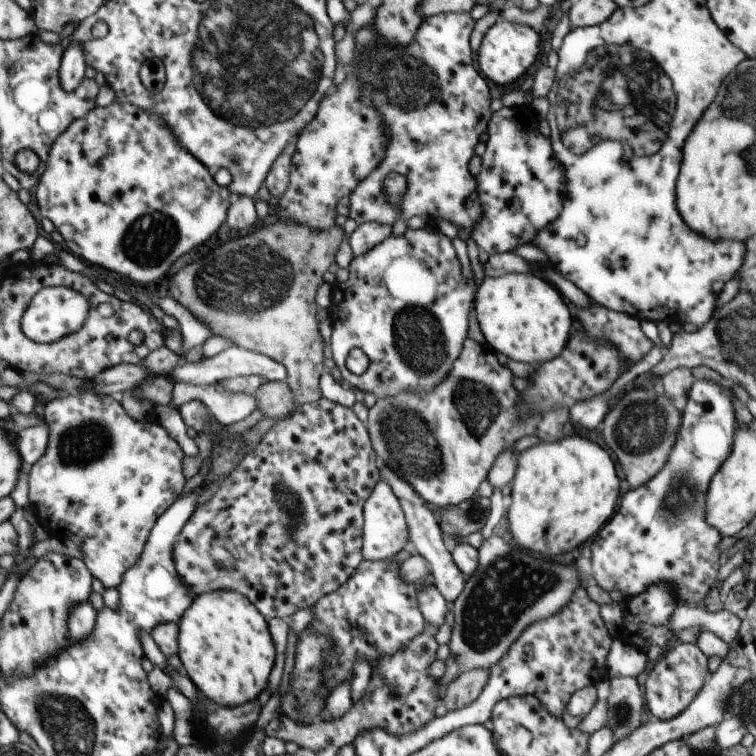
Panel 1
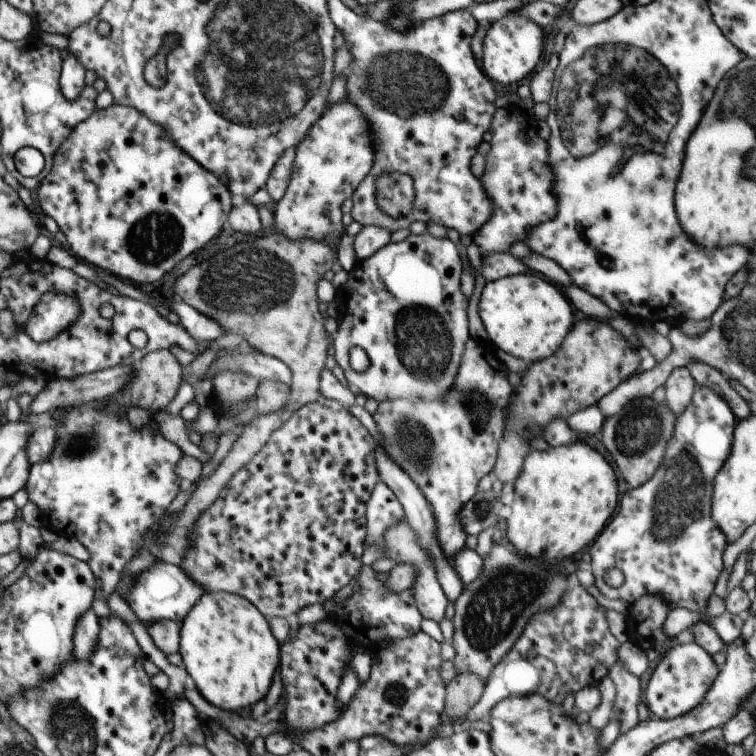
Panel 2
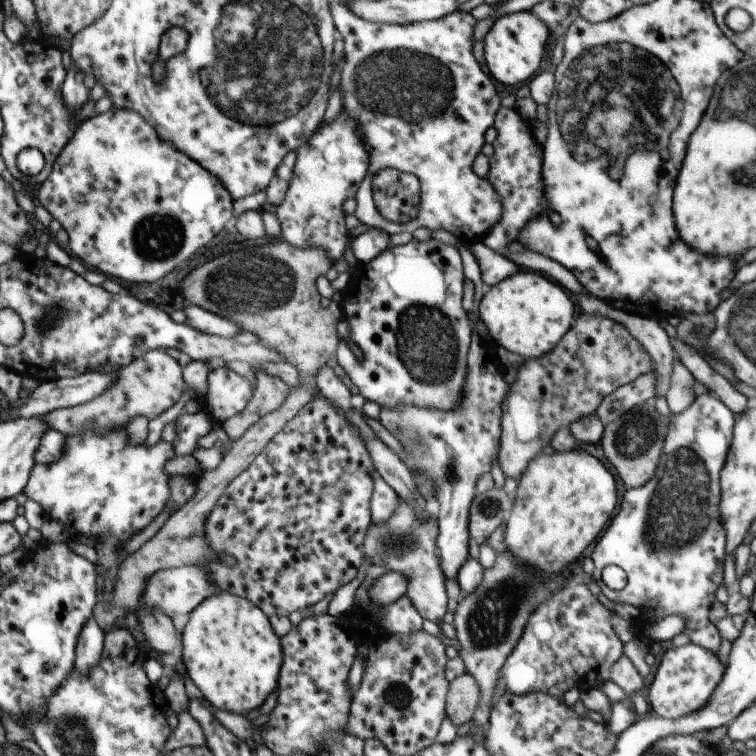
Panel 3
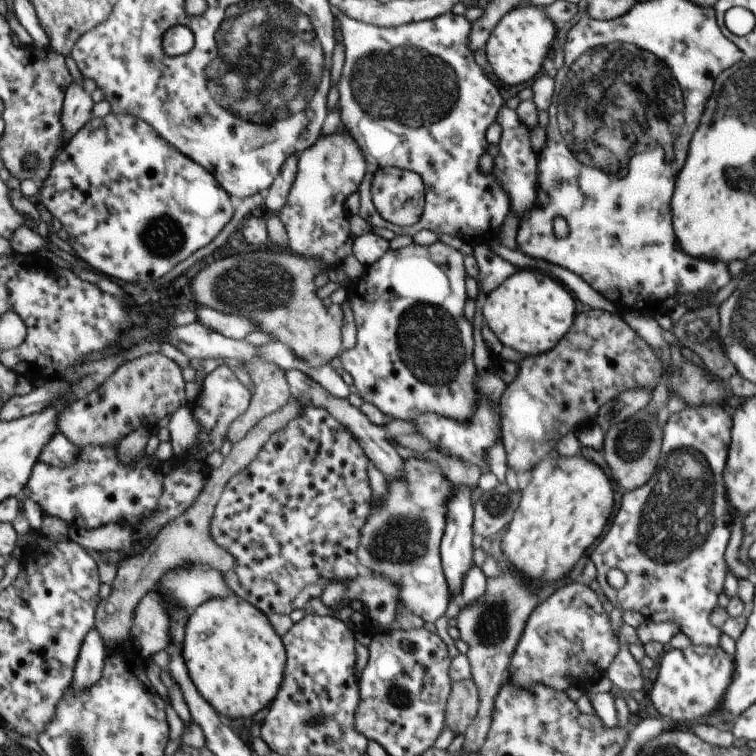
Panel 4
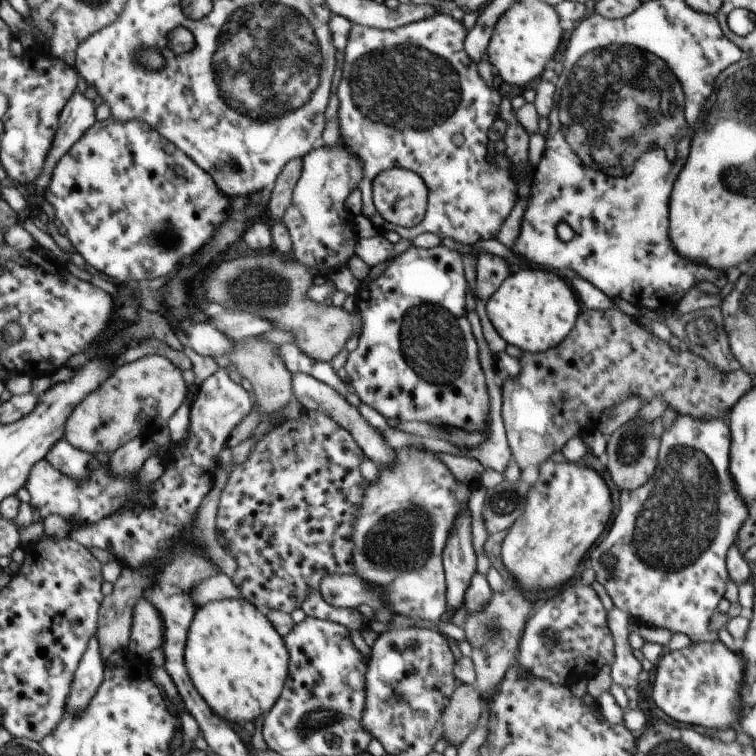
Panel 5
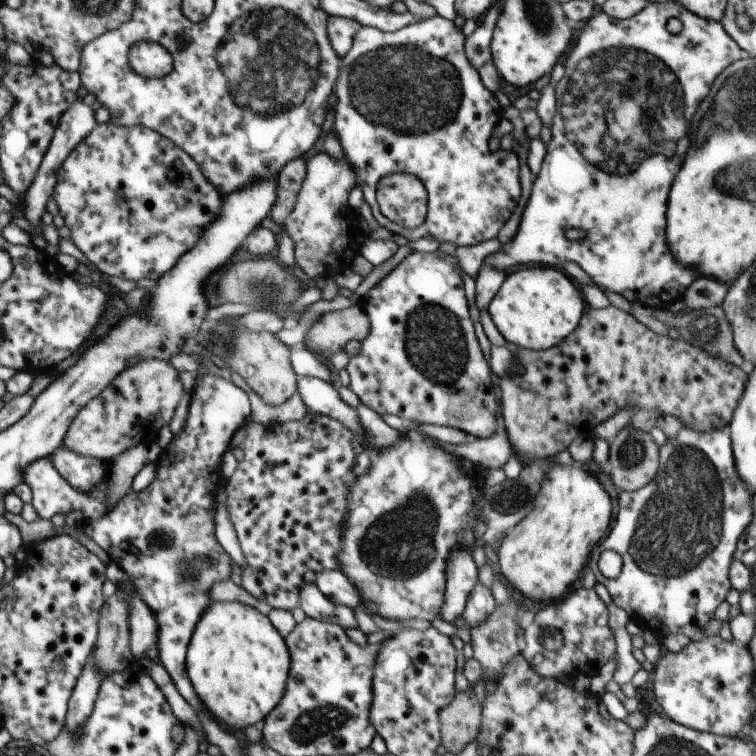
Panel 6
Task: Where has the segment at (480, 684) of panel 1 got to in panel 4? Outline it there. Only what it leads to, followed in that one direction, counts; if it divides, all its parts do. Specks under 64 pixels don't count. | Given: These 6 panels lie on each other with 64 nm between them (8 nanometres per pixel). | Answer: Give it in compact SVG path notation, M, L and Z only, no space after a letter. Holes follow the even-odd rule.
M473 679L452 683L444 722L455 737L466 734L466 728L472 724L476 714L478 714L479 704L479 692Z

